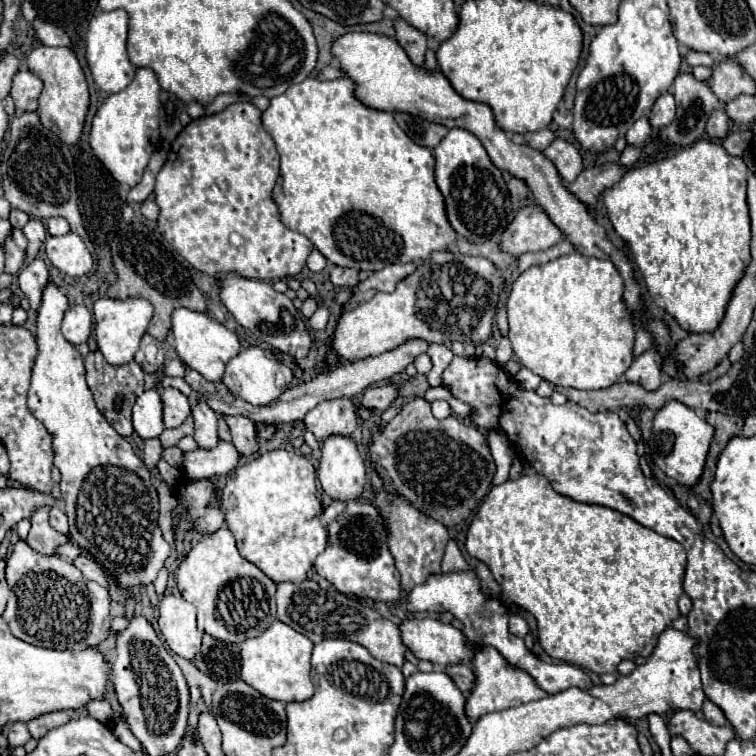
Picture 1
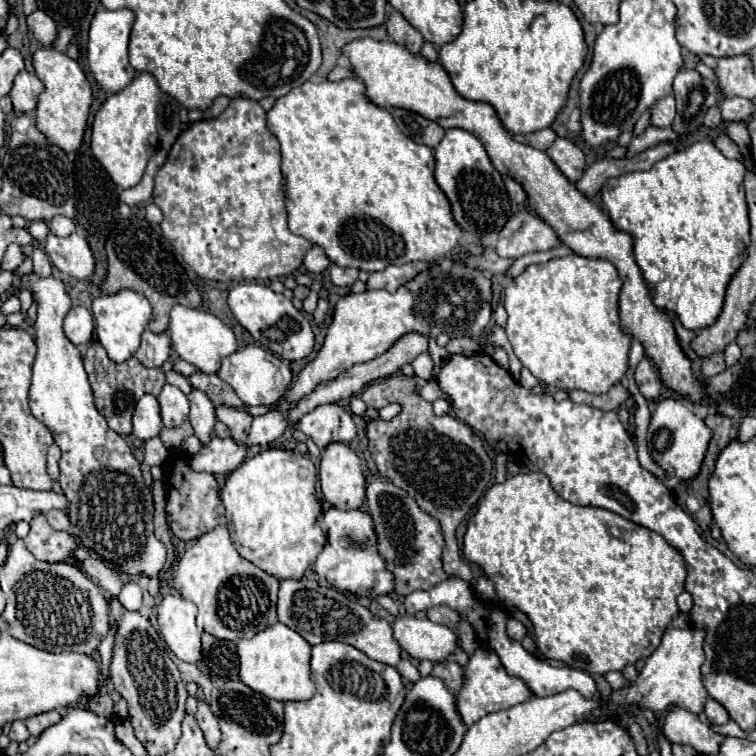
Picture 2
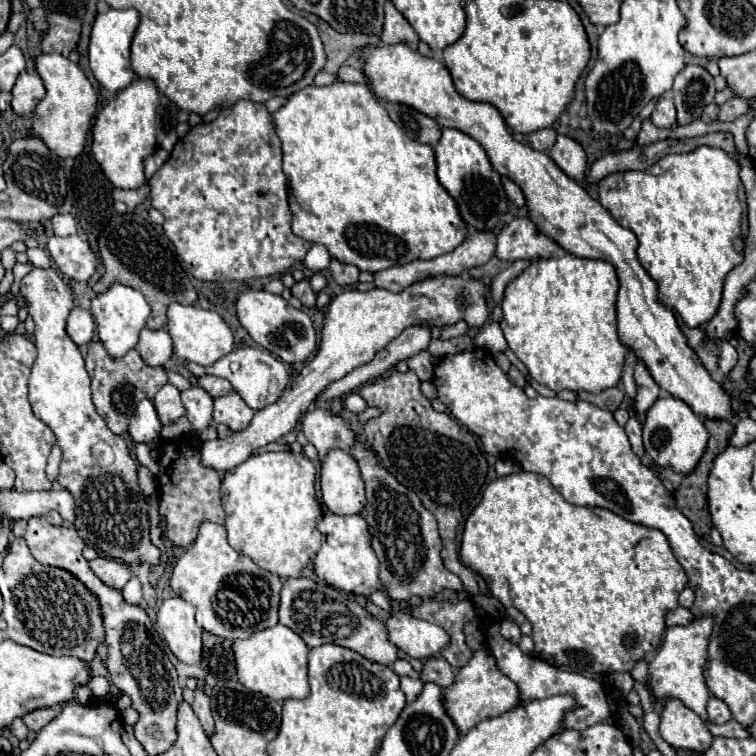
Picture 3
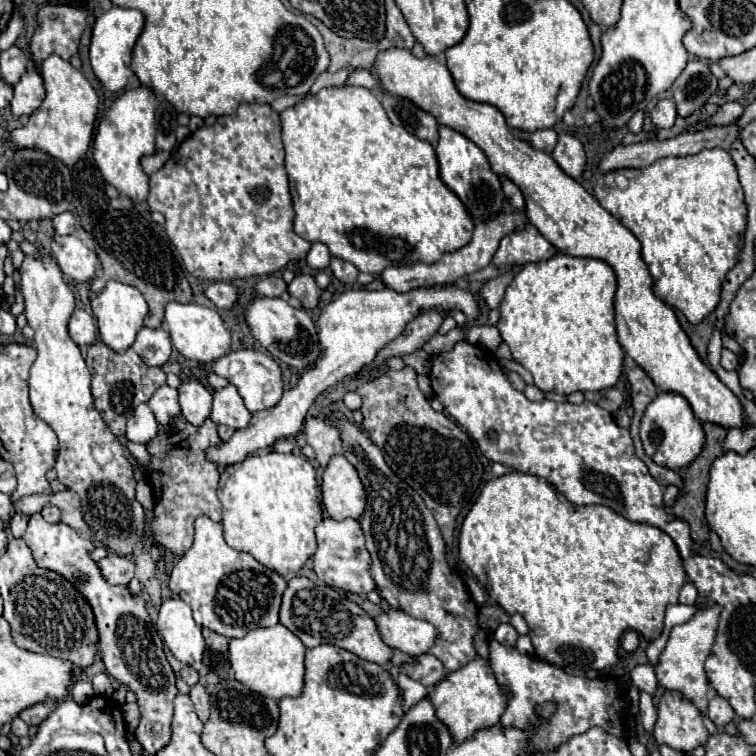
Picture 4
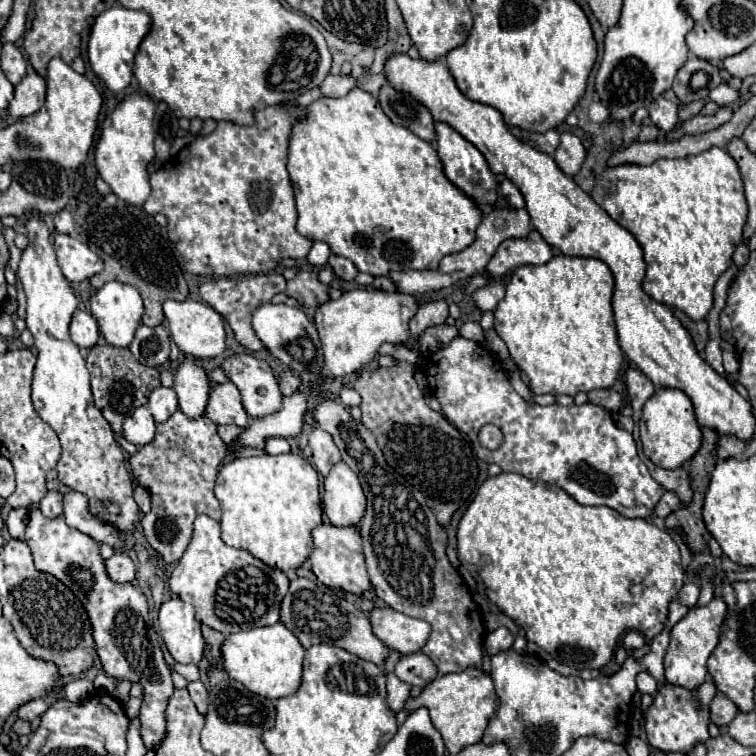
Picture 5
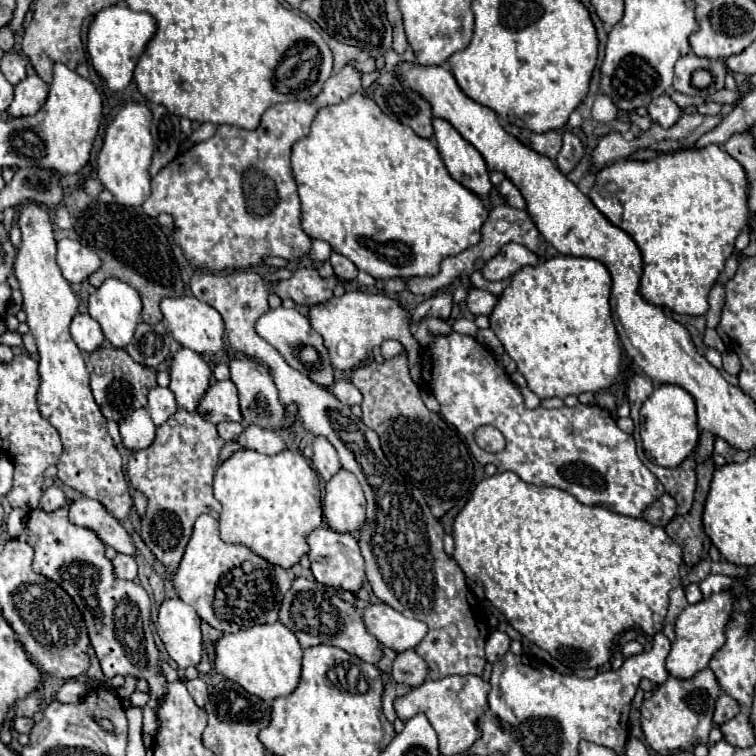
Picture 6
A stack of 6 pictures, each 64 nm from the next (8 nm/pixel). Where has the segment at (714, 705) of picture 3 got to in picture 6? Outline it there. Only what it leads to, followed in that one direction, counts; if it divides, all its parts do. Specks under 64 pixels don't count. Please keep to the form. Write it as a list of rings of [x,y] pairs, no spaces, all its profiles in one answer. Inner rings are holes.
[[[720,694],[720,698],[716,700],[714,722],[720,726],[720,724],[732,720],[738,712],[740,712],[740,704],[738,704],[732,696],[728,696],[728,694]]]

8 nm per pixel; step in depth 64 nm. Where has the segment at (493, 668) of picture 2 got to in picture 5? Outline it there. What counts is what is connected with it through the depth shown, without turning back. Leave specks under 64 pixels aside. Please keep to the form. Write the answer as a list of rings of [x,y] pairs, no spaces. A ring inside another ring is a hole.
[[[468,668],[464,672],[458,672],[458,674],[446,674],[442,678],[432,680],[422,690],[420,696],[408,698],[404,704],[404,710],[410,714],[422,706],[428,708],[434,728],[442,734],[444,744],[446,744],[446,752],[456,754],[462,748],[480,742],[484,728],[486,728],[490,716],[494,714],[496,694],[494,694],[492,678],[476,668]]]

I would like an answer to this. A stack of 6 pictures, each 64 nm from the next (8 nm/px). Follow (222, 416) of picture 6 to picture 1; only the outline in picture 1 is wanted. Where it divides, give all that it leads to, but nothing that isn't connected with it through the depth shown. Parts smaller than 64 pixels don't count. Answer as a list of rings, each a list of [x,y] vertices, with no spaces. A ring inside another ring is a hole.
[[[224,416],[226,424],[230,426],[232,432],[232,444],[236,450],[244,456],[254,454],[258,450],[256,434],[254,434],[254,422],[246,416]]]

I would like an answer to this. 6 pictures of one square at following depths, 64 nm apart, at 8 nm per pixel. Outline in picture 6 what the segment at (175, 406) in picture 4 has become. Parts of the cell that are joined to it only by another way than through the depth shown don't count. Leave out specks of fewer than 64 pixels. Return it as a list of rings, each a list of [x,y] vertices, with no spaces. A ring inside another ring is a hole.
[[[156,386],[148,392],[148,404],[146,404],[152,420],[156,426],[164,424],[174,412],[176,412],[176,398],[172,396],[170,388]]]

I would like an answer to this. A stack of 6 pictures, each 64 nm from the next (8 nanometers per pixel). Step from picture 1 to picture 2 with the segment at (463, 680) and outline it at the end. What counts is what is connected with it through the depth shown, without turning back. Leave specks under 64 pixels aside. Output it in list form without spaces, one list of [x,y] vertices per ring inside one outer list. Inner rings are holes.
[[[450,660],[436,662],[430,676],[440,678],[446,684],[446,688],[450,688],[452,692],[456,692],[462,686],[462,666],[458,666],[456,662],[450,662]]]

